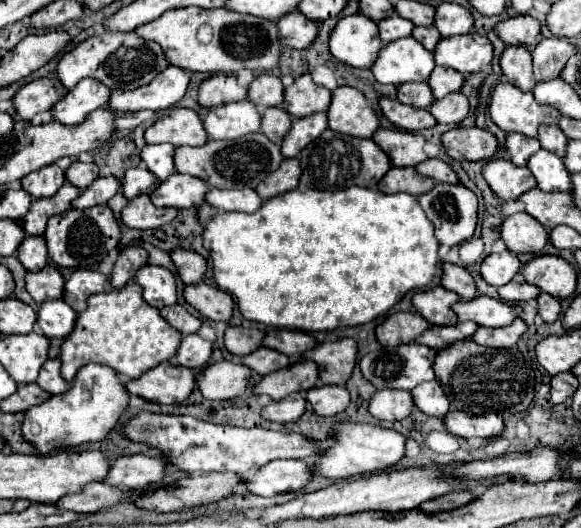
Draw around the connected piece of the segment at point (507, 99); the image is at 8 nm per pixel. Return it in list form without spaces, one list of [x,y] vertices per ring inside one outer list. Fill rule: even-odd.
[[[499,83],[493,89],[489,113],[495,125],[513,125],[499,127],[507,133],[521,131],[527,137],[537,137],[539,125],[557,125],[559,111],[549,105],[539,105],[531,93],[523,93],[511,83]],[[515,125],[523,125],[523,129],[515,129]]]

